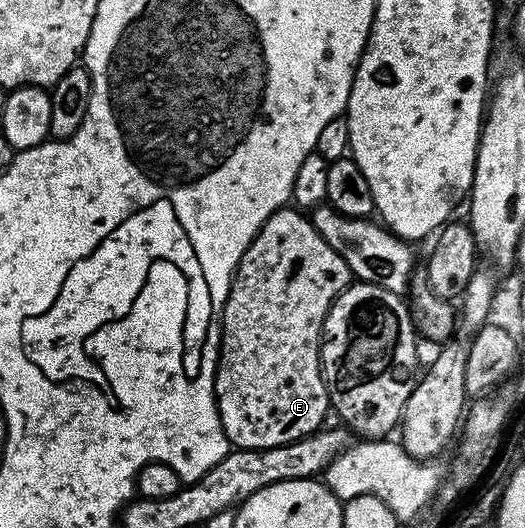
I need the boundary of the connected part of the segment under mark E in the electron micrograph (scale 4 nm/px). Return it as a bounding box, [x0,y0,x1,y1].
[216,209,352,450]

